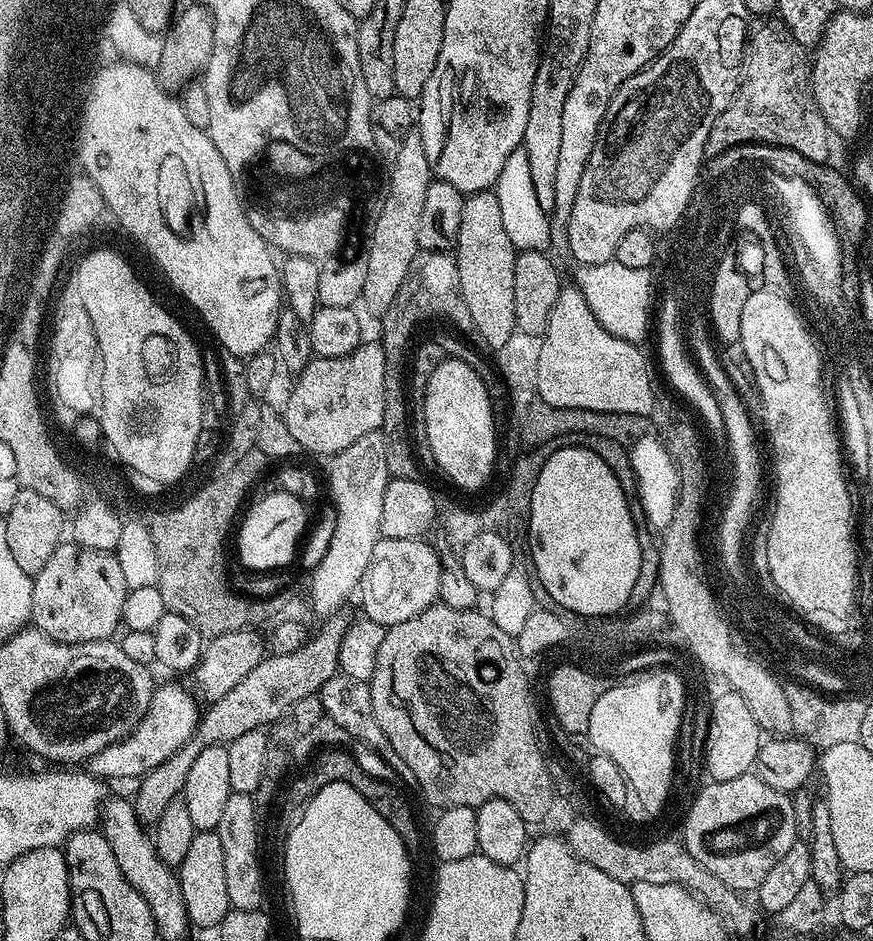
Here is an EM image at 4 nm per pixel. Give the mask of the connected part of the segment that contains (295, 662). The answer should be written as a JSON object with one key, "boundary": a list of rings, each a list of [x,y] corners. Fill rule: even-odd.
{"boundary":[[[339,610],[332,613],[331,616],[325,617],[321,622],[318,632],[314,633],[304,643],[298,647],[296,651],[288,654],[276,655],[268,654],[260,660],[258,666],[254,666],[250,673],[246,674],[242,681],[234,686],[233,690],[224,694],[222,698],[213,701],[201,713],[200,721],[197,728],[193,732],[193,736],[180,750],[175,751],[158,766],[154,766],[148,772],[145,772],[142,779],[136,785],[136,796],[134,795],[134,803],[136,812],[140,815],[141,821],[155,822],[162,814],[162,810],[168,804],[168,801],[179,797],[186,786],[186,774],[190,774],[190,765],[193,764],[194,758],[198,758],[198,754],[202,754],[202,750],[206,750],[206,746],[218,746],[219,744],[227,745],[234,742],[234,738],[238,738],[242,734],[246,734],[250,730],[258,730],[266,728],[274,724],[284,716],[285,711],[298,701],[299,698],[317,695],[322,686],[339,673],[340,663],[338,662],[338,653],[341,650],[342,639],[348,633],[351,619],[347,617],[345,611]]]}

